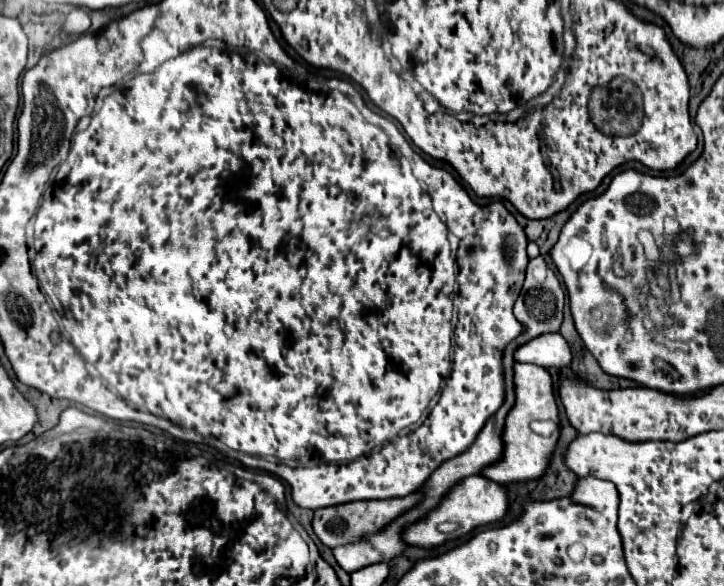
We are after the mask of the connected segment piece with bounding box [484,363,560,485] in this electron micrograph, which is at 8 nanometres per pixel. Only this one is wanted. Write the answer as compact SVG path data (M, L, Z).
M516 363L514 365L514 379L516 379L516 405L506 417L504 425L504 455L500 463L486 467L484 477L508 485L514 481L532 481L544 475L544 467L556 449L560 437L560 417L558 417L558 403L554 395L552 375L538 365Z

